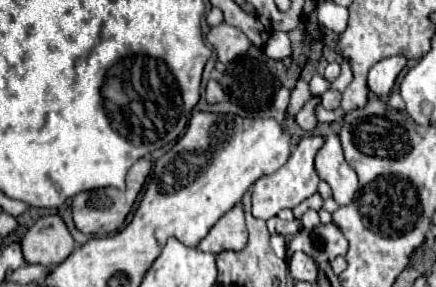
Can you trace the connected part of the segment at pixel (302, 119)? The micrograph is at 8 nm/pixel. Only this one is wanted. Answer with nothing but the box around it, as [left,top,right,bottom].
[295,96,321,130]

